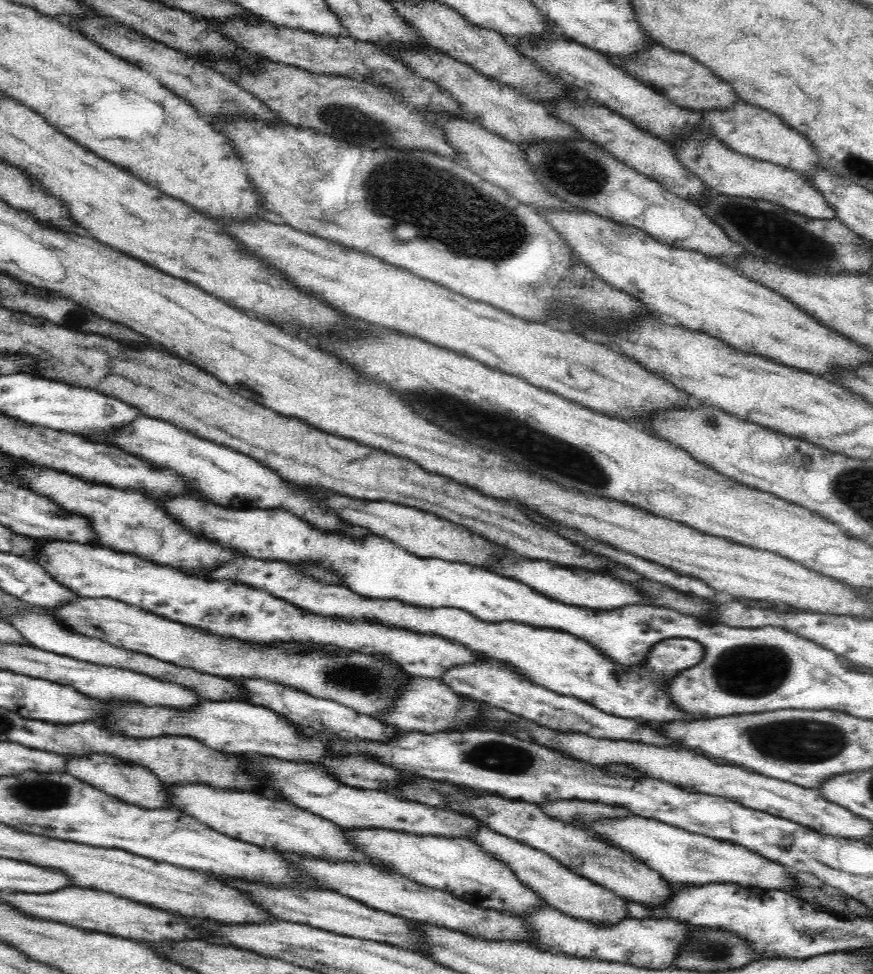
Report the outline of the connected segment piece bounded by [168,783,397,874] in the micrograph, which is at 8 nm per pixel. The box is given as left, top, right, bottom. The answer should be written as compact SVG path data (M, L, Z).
M186 783L170 786L169 798L174 809L191 814L206 826L221 832L230 838L246 841L264 848L272 848L287 855L304 855L326 861L346 861L346 863L368 863L376 865L382 871L397 873L393 866L373 860L357 844L345 838L346 828L330 820L316 816L308 810L290 802L278 802L264 799L256 793L246 793L230 789L214 789L210 785Z

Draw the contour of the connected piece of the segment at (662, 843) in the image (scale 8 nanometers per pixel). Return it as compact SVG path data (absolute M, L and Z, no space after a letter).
M642 817L599 820L586 830L601 834L620 850L659 872L674 886L728 883L765 891L786 891L799 896L801 883L786 866L727 840L694 834L659 820Z

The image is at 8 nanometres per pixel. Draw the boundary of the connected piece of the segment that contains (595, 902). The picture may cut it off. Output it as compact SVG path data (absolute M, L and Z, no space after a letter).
M480 827L469 839L507 864L514 871L518 880L529 886L550 907L554 907L574 919L586 920L594 925L607 927L631 917L627 913L627 902L622 897L616 896L612 891L594 883L594 881L572 872L545 852L498 834L488 827Z

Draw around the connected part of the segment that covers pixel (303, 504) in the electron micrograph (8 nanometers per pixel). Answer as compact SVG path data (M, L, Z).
M142 415L127 427L115 433L102 433L93 438L94 442L119 446L122 450L145 458L158 468L169 468L180 475L194 491L204 495L213 504L229 509L284 508L308 521L316 529L328 533L344 533L356 539L369 536L368 530L358 526L342 524L335 514L323 510L314 497L301 494L296 485L283 481L274 471L257 460L243 455L226 445L194 436L173 424Z

